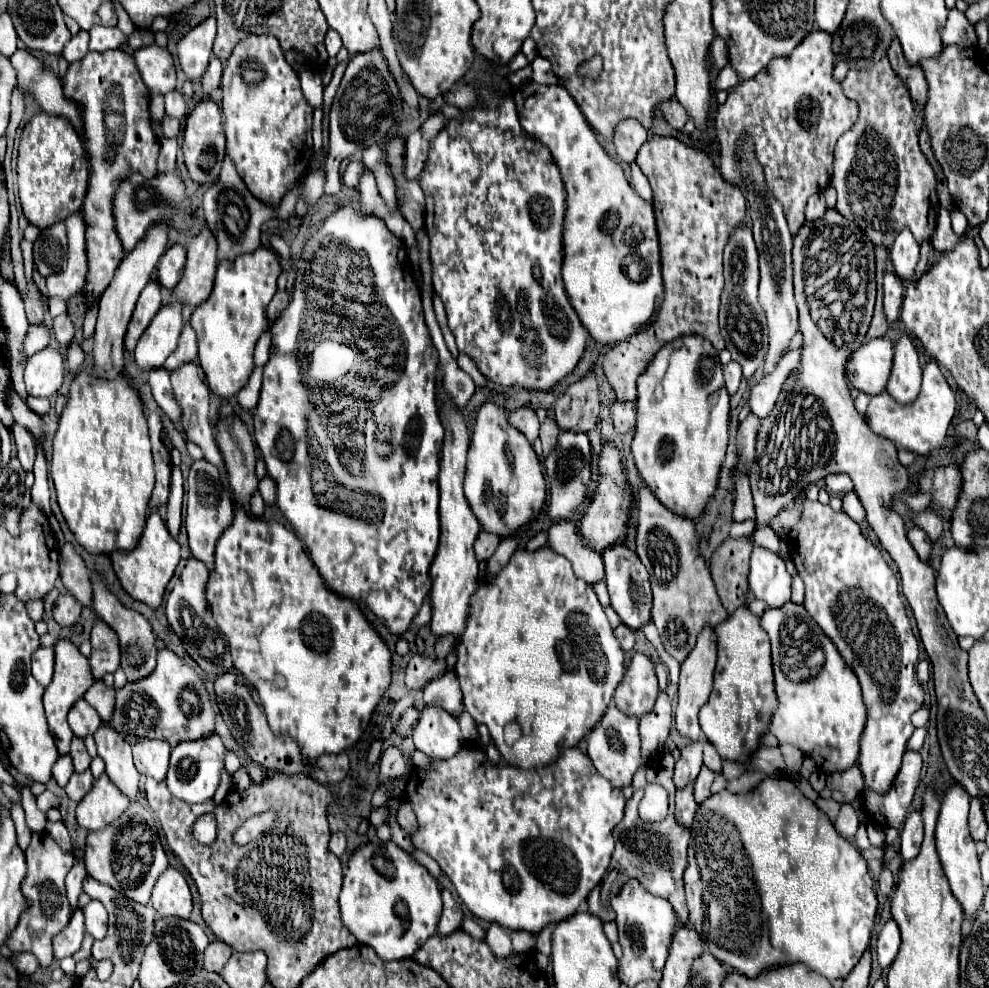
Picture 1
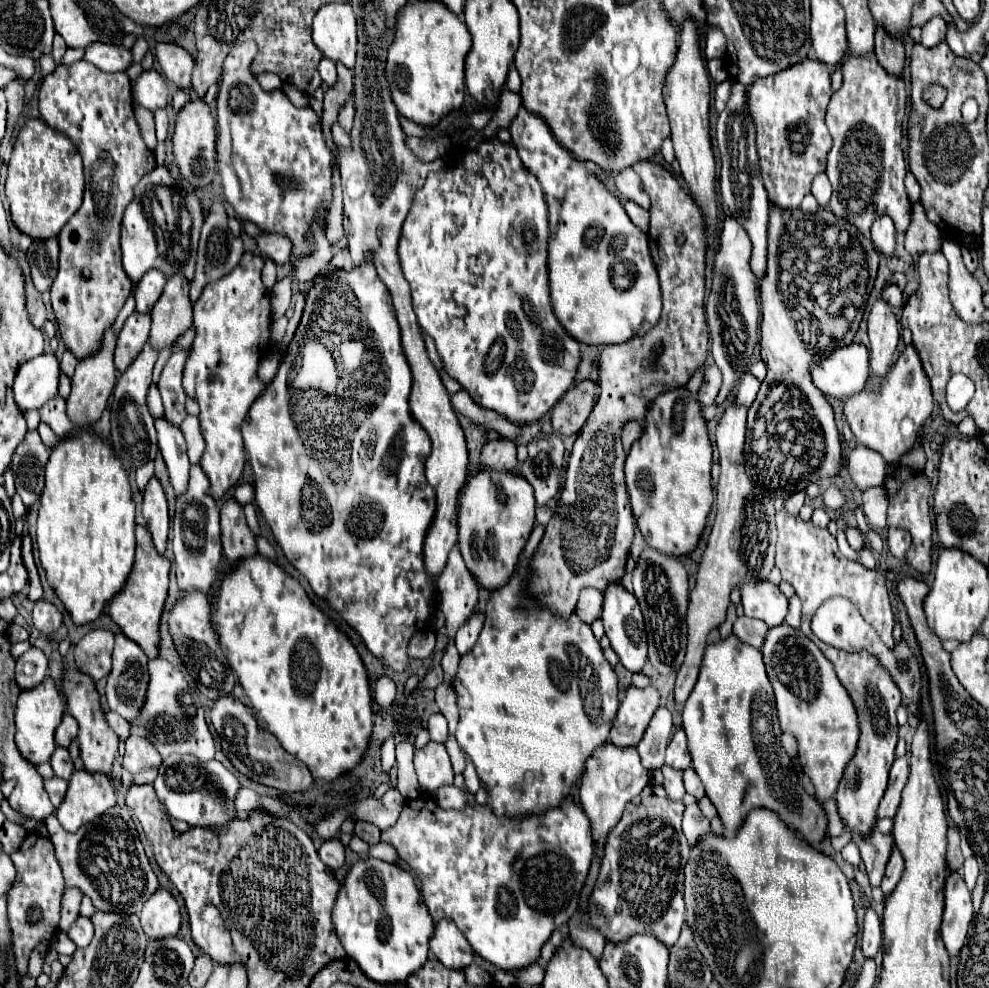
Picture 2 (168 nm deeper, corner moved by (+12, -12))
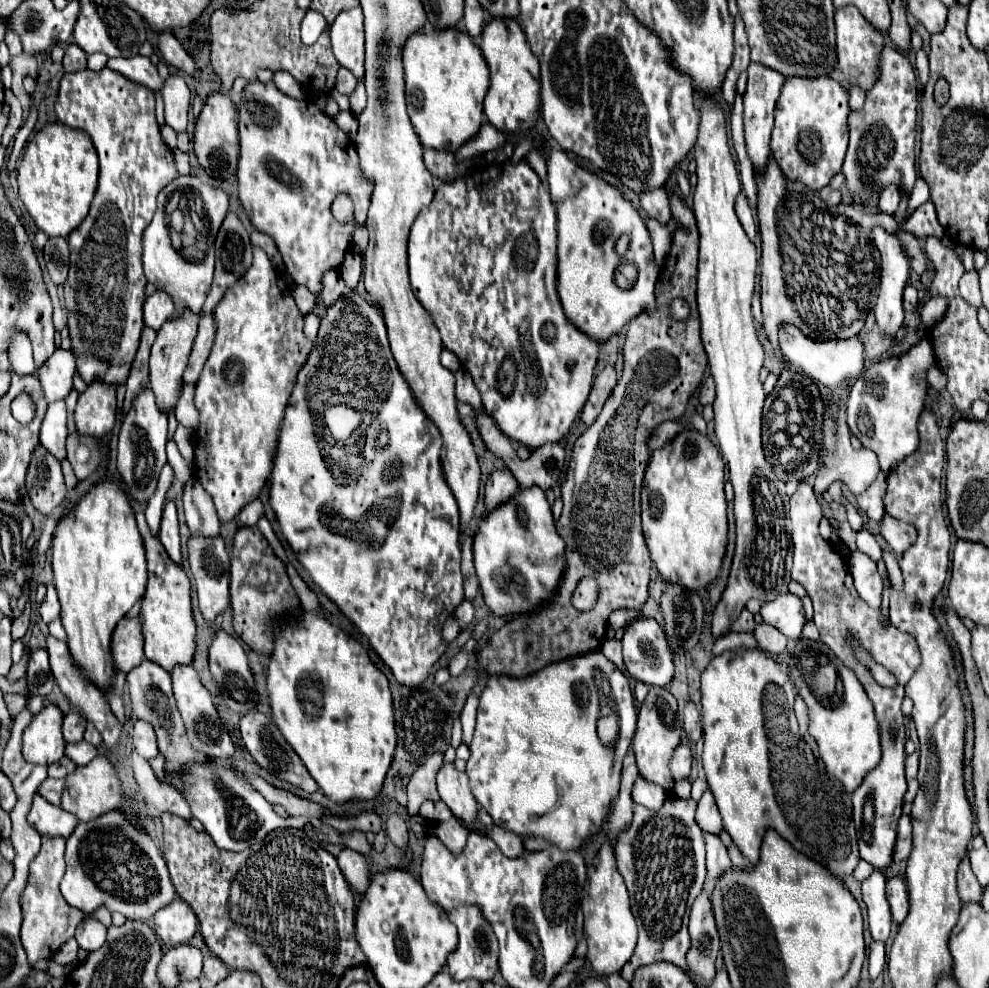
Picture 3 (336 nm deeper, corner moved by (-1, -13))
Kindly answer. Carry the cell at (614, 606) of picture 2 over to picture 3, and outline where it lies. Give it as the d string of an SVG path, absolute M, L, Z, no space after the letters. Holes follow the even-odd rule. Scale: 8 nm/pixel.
M639 617L625 627L623 635L623 657L629 675L647 685L665 687L673 679L673 657L661 625L651 617Z

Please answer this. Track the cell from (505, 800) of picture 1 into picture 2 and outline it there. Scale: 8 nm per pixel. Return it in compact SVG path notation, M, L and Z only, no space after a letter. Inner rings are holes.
M420 796L418 800L410 800L408 806L404 806L398 822L384 830L382 832L382 840L392 844L398 852L398 856L402 860L406 860L410 864L410 868L414 870L414 874L418 876L420 880L420 894L422 894L422 900L432 916L434 922L446 918L446 920L452 920L462 932L464 936L468 938L470 946L474 948L474 952L478 956L482 956L486 962L490 962L492 966L500 968L500 970L506 970L506 972L518 972L522 968L528 968L530 964L534 964L538 958L540 958L540 950L542 946L548 942L548 938L552 936L552 932L556 928L560 928L562 924L568 922L568 918L576 912L578 908L578 900L580 900L580 892L582 892L582 884L588 876L588 870L590 870L590 864L592 864L592 856L594 856L594 846L592 846L592 830L590 830L590 824L586 820L586 814L584 810L578 806L578 804L572 804L572 802L564 802L562 808L554 808L554 810L548 810L546 814L542 816L530 816L530 818L506 818L506 816L496 816L492 814L490 806L470 806L466 804L464 812L456 812L456 810L442 810L432 796ZM548 856L554 856L558 858L558 862L548 862Z

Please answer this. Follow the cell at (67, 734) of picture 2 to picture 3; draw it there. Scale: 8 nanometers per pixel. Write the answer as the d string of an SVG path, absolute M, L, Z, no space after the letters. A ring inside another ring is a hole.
M69 711L63 719L63 737L67 743L83 741L85 733L85 719L77 711Z

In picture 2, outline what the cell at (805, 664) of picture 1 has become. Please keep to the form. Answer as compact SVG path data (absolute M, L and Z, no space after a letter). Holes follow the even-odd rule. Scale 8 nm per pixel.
M788 624L768 630L762 654L776 694L780 728L782 732L796 736L800 764L814 782L818 800L828 800L834 796L838 782L842 780L842 772L858 746L860 726L850 694L842 688L830 660L826 660L812 640Z

